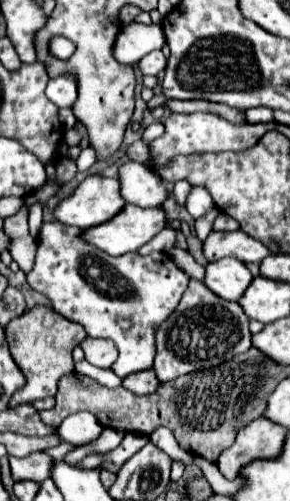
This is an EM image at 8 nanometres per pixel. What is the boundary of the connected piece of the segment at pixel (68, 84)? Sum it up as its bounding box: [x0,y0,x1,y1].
[46,74,76,107]

